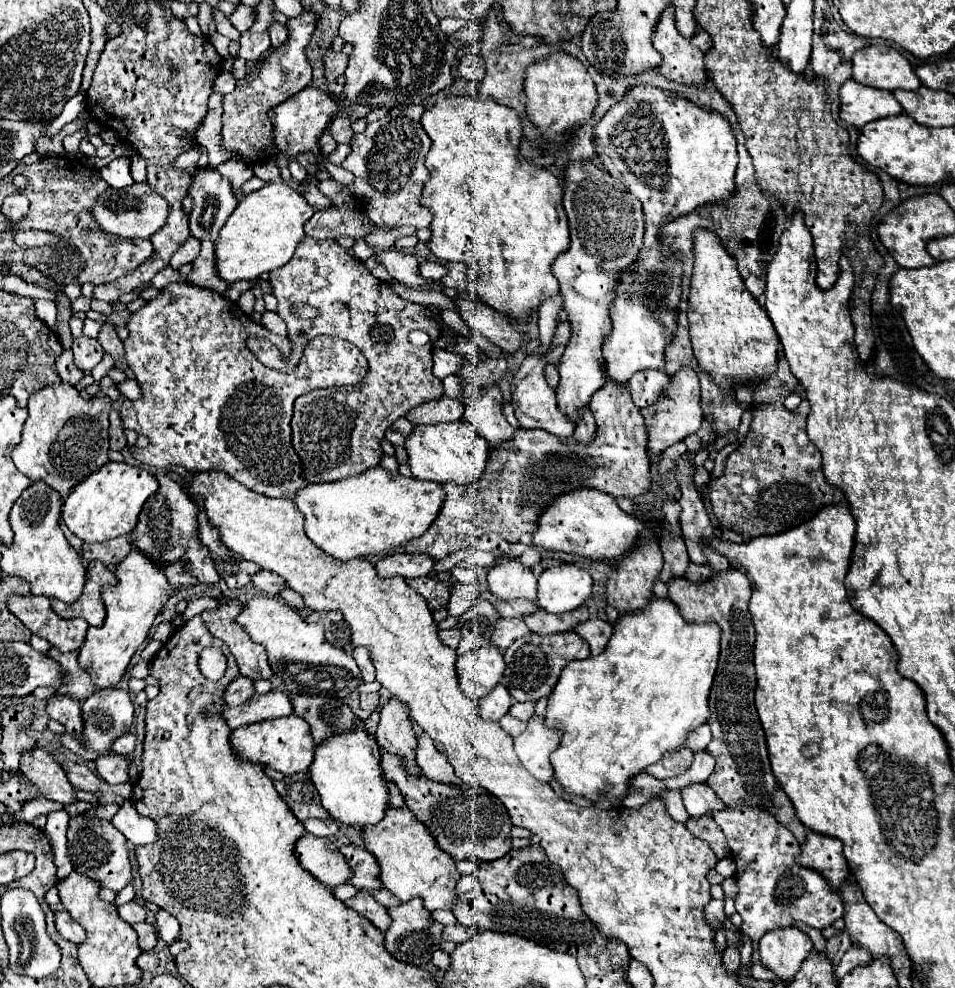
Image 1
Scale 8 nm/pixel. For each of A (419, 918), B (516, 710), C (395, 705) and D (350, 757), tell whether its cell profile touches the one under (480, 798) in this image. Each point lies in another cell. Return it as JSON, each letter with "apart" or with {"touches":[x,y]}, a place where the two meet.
{"A":"apart","B":"apart","C":{"touches":[401,763]},"D":{"touches":[379,763]}}

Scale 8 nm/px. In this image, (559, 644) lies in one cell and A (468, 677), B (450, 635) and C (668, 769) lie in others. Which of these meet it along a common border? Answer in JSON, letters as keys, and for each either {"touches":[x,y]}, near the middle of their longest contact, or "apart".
{"A":{"touches":[504,667]},"B":"apart","C":"apart"}

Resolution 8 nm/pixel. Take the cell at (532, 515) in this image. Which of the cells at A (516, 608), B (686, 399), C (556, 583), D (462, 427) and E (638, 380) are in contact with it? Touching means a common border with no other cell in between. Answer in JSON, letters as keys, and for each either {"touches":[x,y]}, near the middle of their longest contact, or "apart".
{"A":"apart","B":{"touches":[645,433]},"C":"apart","D":{"touches":[473,480]},"E":{"touches":[632,397]}}

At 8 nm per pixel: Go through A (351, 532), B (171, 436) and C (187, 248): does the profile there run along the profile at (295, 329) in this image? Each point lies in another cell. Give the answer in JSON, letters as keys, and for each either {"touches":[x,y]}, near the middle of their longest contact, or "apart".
{"A":{"touches":[343,478]},"B":{"touches":[323,389]},"C":"apart"}

